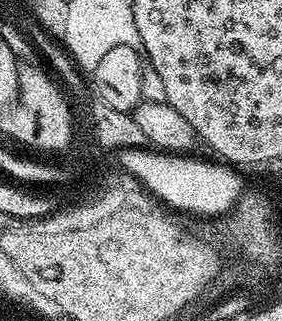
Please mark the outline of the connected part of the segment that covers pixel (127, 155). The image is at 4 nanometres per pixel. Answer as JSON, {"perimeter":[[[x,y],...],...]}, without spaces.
{"perimeter":[[[127,147],[125,150],[116,151],[115,158],[122,166],[124,173],[137,181],[152,194],[154,199],[161,196],[168,198],[169,202],[177,203],[177,206],[189,207],[190,210],[198,210],[202,216],[216,216],[226,214],[237,201],[240,200],[243,187],[241,187],[241,178],[236,169],[229,164],[217,164],[221,166],[212,166],[209,162],[204,162],[197,156],[186,156],[183,154],[171,154],[162,152],[156,148]]]}

